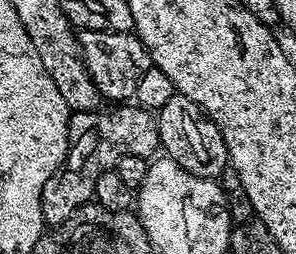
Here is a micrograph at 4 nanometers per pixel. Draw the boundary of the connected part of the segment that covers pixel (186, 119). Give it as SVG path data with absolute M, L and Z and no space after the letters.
M176 94L156 113L155 119L163 152L165 148L164 155L183 166L183 170L199 178L217 180L230 167L227 146L223 142L219 126L215 126L215 122L201 109L201 105L191 102L191 98Z

